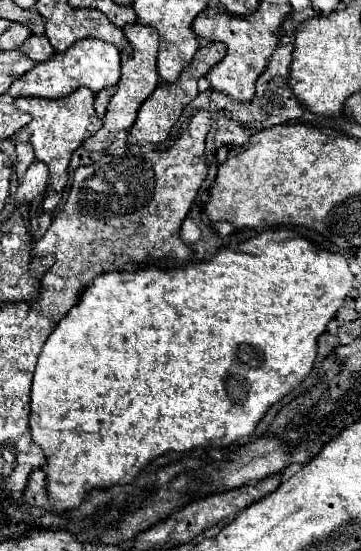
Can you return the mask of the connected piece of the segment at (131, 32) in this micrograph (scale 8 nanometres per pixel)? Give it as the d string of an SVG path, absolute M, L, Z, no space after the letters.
M127 24L123 28L123 32L125 32L125 36L131 44L133 54L128 56L126 52L121 52L121 80L117 82L117 94L111 96L111 102L107 106L103 126L99 128L99 132L95 132L91 138L87 138L83 142L83 148L87 148L87 150L105 150L105 148L109 148L109 144L113 142L113 138L119 132L127 132L131 128L131 124L135 122L139 106L159 86L159 76L157 76L157 68L155 68L155 56L157 56L157 46L159 46L157 30L149 28L149 26L141 26L141 24Z

